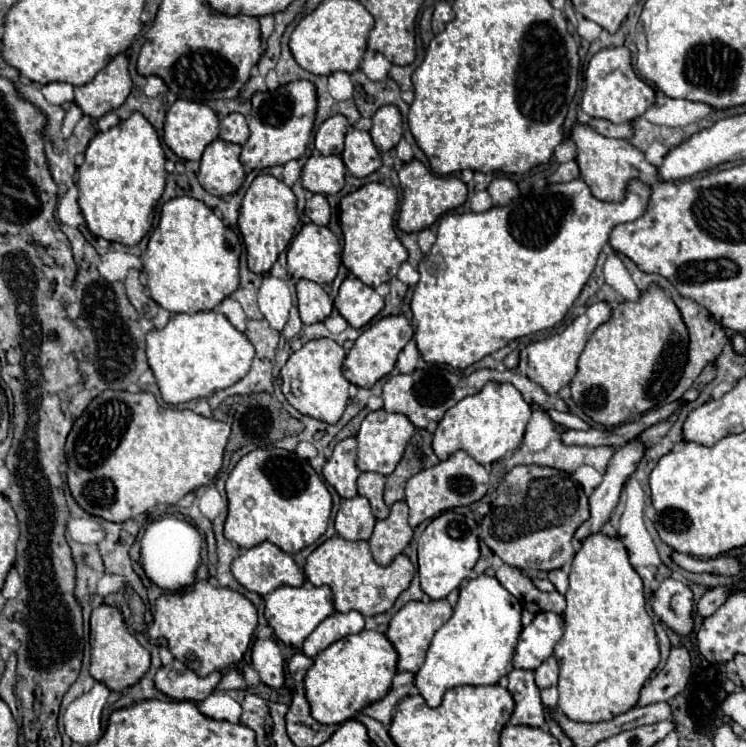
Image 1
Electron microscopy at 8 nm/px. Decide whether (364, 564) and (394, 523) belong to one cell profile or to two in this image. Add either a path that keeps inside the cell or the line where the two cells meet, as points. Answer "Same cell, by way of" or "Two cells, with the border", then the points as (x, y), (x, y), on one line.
Two cells, with the border (368, 541), (375, 562), (377, 562), (377, 564), (380, 564), (381, 566), (388, 566), (399, 554), (403, 553)

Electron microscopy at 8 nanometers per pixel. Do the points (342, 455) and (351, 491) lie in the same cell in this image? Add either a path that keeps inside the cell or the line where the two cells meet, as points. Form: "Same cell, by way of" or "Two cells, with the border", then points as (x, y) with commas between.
Same cell, by way of (349, 478)

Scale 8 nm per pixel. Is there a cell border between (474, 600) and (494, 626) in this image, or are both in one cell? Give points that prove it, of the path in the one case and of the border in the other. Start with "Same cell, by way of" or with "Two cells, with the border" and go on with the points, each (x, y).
Same cell, by way of (484, 625)

